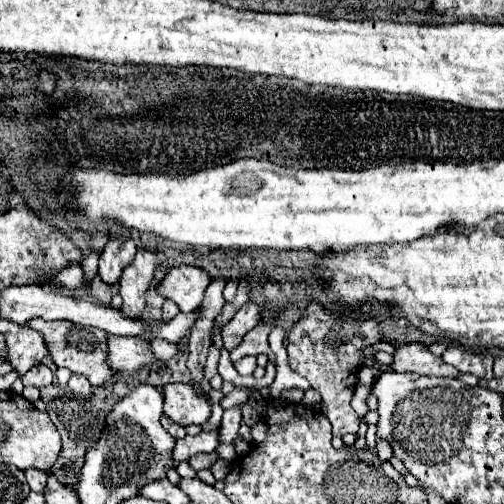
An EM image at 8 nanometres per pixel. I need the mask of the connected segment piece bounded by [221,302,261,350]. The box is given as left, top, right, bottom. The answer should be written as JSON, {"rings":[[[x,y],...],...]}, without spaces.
{"rings":[[[247,302],[241,306],[241,310],[221,328],[221,338],[225,350],[233,350],[241,344],[243,336],[257,326],[261,318],[261,308],[255,302]]]}

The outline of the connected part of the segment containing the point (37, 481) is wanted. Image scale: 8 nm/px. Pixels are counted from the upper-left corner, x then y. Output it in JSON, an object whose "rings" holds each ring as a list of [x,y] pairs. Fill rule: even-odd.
{"rings":[[[25,470],[25,478],[27,478],[27,484],[33,492],[43,492],[45,490],[45,480],[47,480],[47,474],[43,470]]]}

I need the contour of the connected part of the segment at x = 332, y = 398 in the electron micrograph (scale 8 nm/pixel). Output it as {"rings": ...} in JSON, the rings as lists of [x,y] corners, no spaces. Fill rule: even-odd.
{"rings":[[[315,300],[309,302],[299,322],[289,332],[289,366],[297,374],[309,380],[311,388],[323,396],[325,414],[333,424],[333,436],[357,434],[359,416],[351,408],[353,388],[357,386],[357,368],[367,360],[361,350],[381,340],[375,318],[341,318],[341,314],[329,314]]]}

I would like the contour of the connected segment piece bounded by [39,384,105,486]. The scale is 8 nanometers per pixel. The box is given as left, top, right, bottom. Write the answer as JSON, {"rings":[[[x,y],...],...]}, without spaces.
{"rings":[[[49,384],[49,386],[41,386],[39,390],[41,390],[41,400],[47,406],[47,414],[51,416],[53,424],[57,426],[57,432],[61,434],[61,442],[63,442],[61,454],[57,456],[57,462],[53,464],[53,474],[61,482],[75,486],[79,470],[83,466],[85,452],[97,444],[97,438],[105,424],[105,412],[91,414],[91,402],[87,398],[75,398],[75,394],[67,386]]]}

